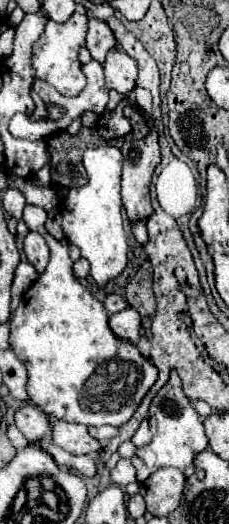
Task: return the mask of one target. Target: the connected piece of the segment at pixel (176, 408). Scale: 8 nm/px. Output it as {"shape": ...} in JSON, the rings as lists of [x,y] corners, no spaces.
{"shape":[[[175,370],[171,372],[169,382],[157,392],[157,396],[151,402],[149,424],[151,424],[151,432],[153,432],[151,444],[141,446],[135,452],[135,456],[131,458],[131,464],[137,468],[137,480],[139,482],[147,480],[155,470],[159,470],[163,466],[175,466],[185,476],[191,476],[195,472],[193,458],[195,458],[195,454],[199,454],[207,448],[207,436],[203,430],[203,420],[197,414],[197,410],[193,408],[191,400],[183,394],[181,382],[179,382],[179,376]]]}

